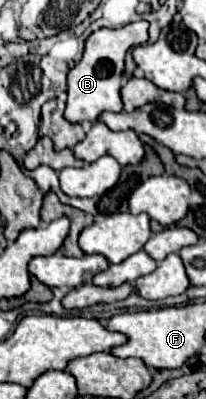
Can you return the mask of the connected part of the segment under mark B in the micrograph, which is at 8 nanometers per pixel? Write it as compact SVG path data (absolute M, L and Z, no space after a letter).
M139 19L119 29L97 29L85 41L85 51L81 61L67 73L67 107L65 119L69 123L95 123L103 111L119 113L123 111L121 103L121 77L123 77L123 59L129 47L147 43L149 23Z

